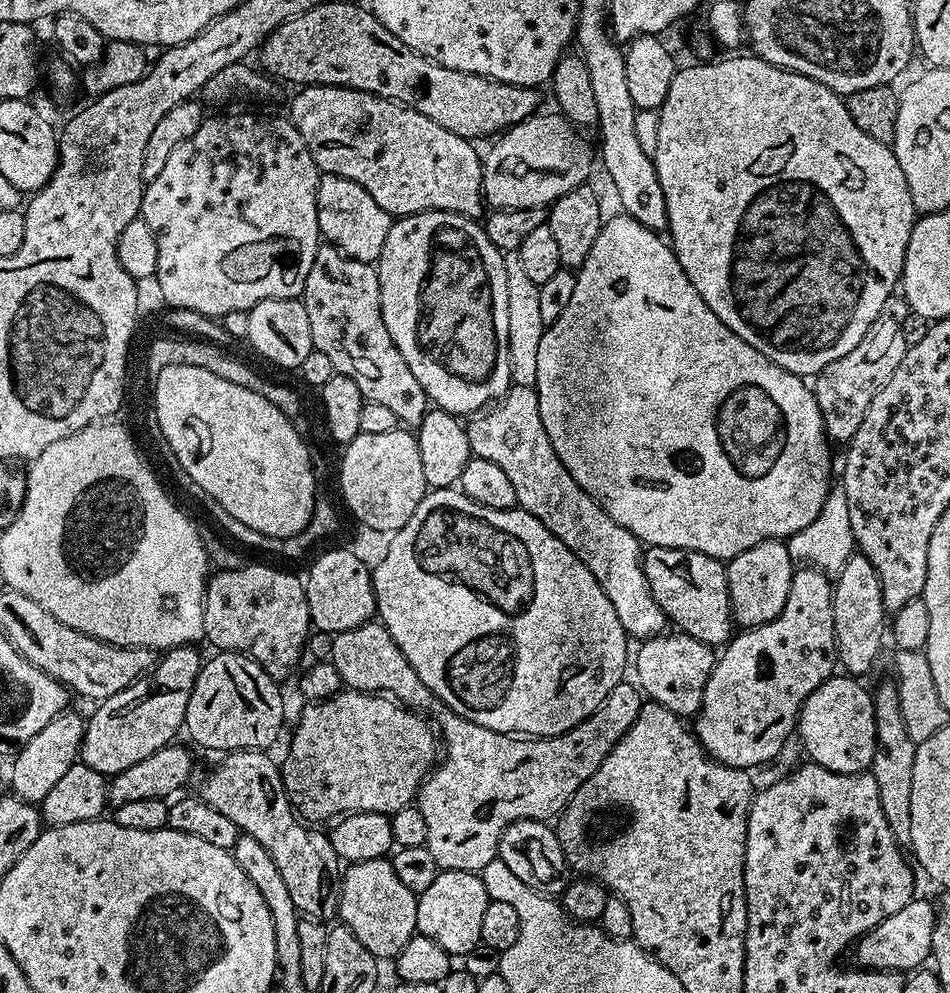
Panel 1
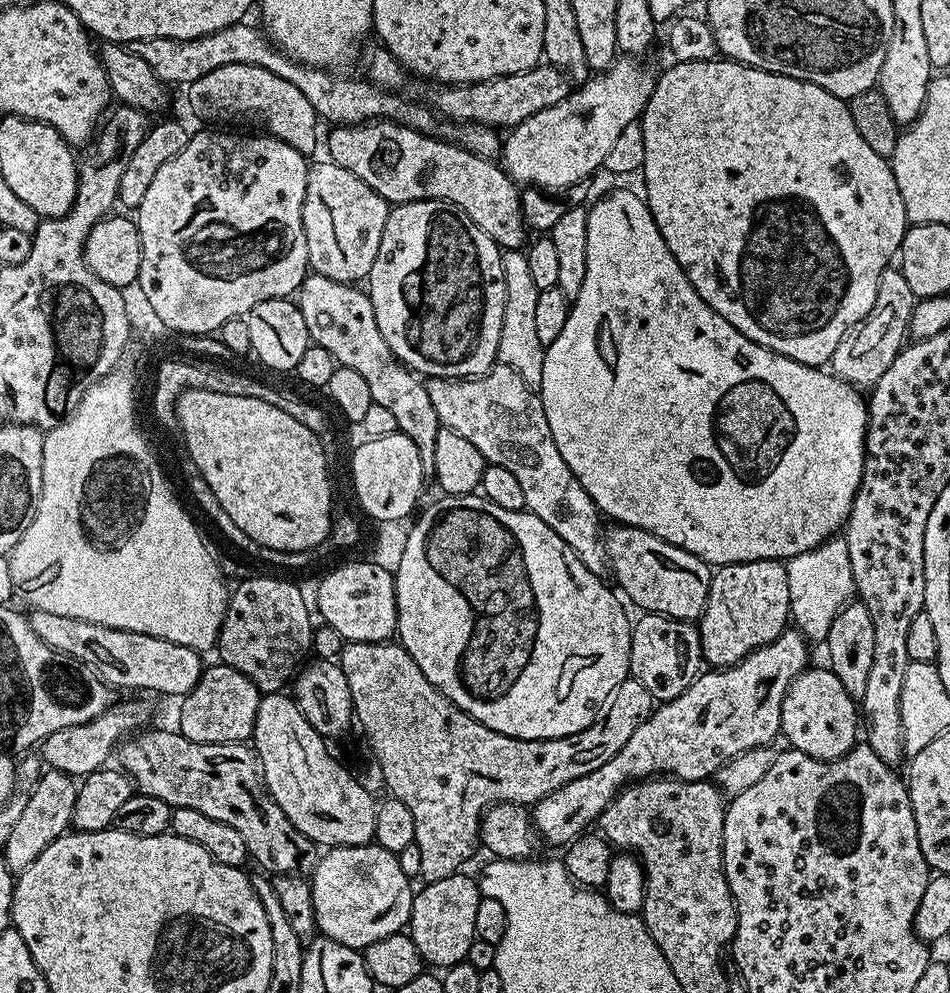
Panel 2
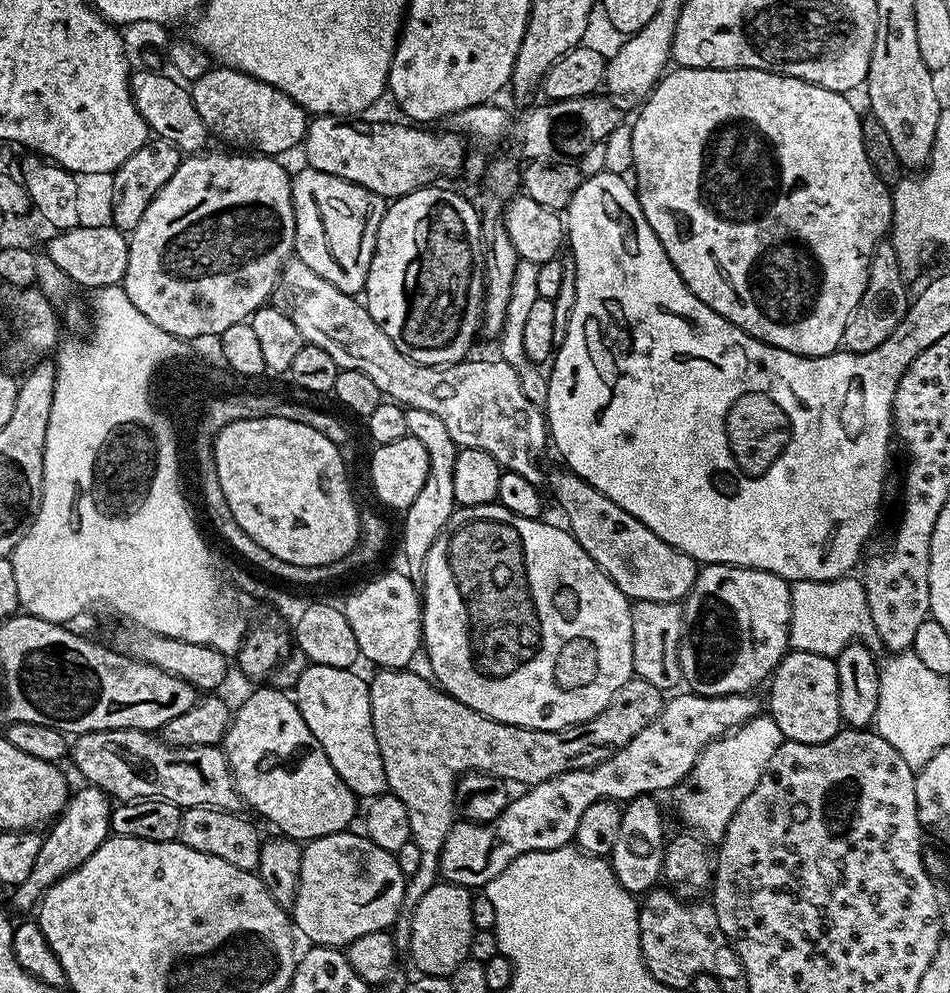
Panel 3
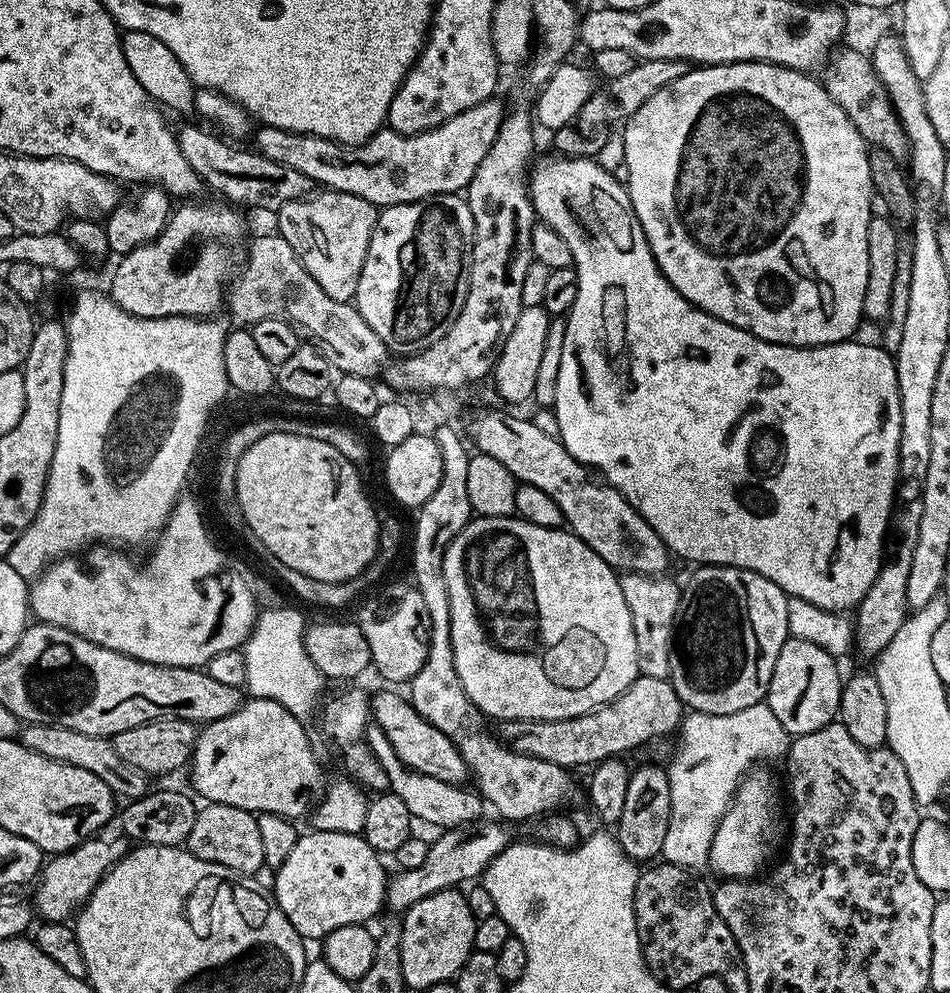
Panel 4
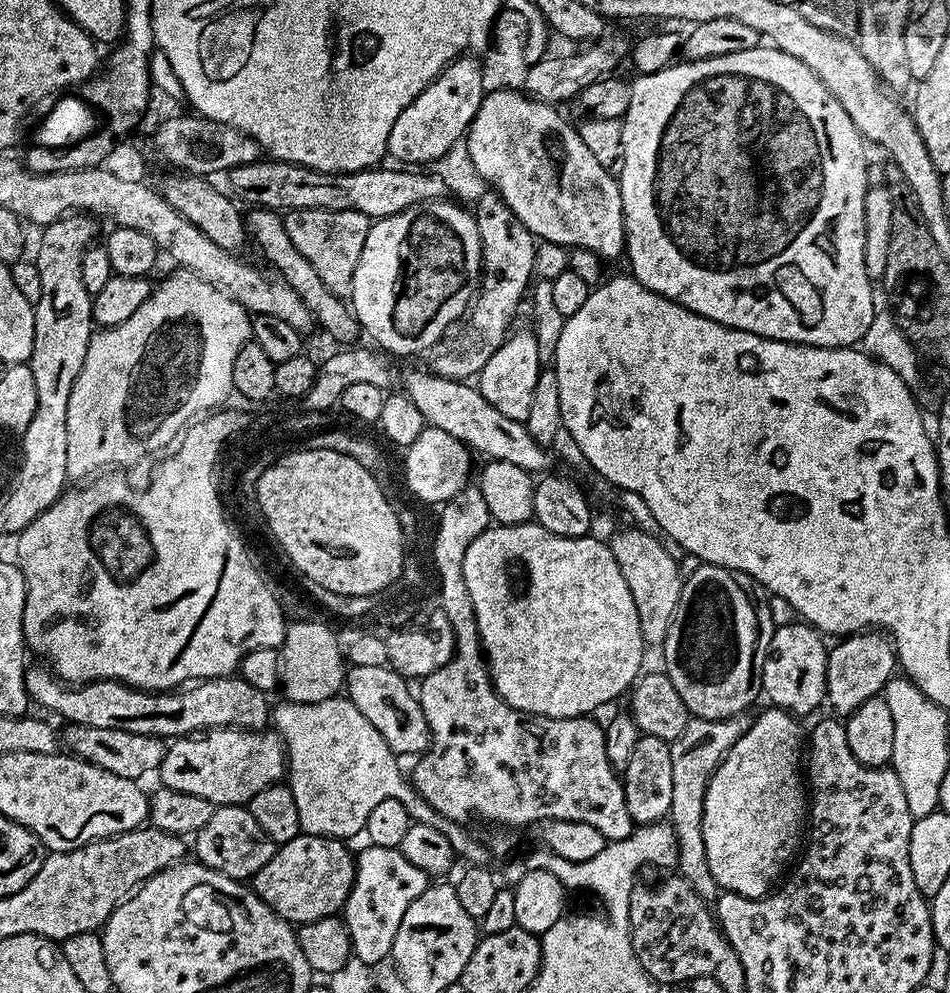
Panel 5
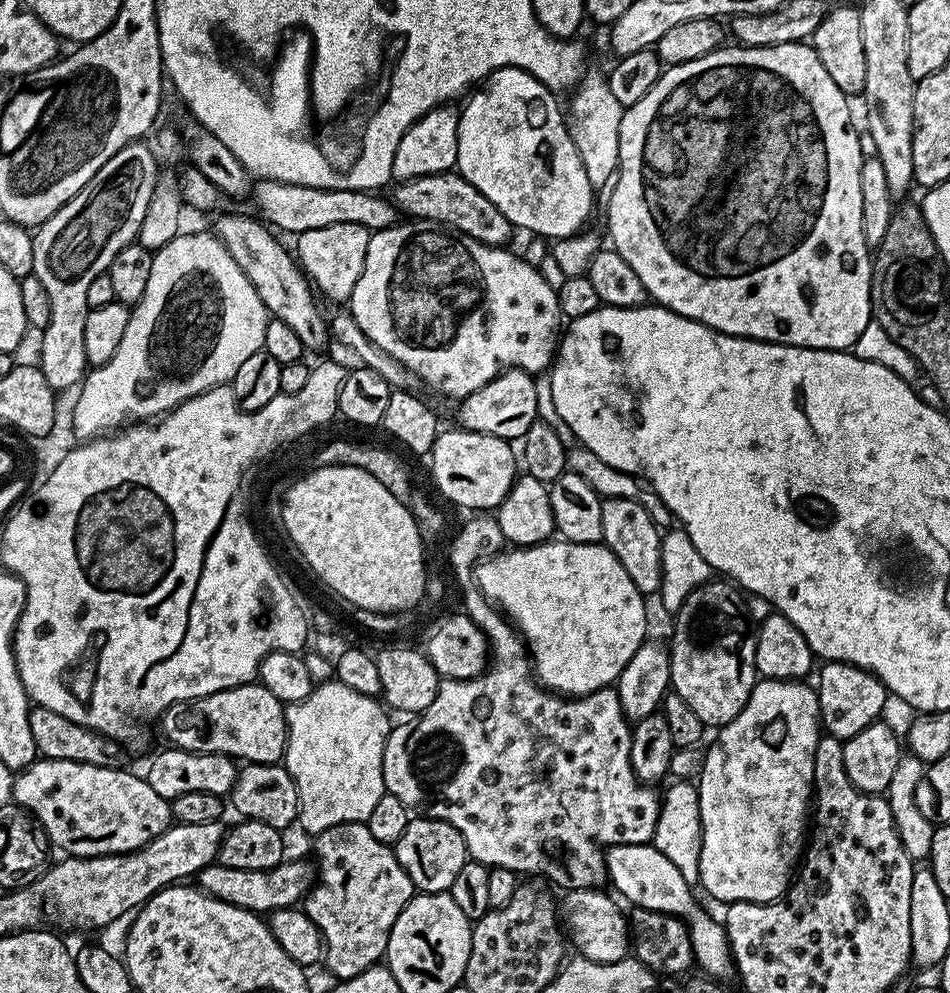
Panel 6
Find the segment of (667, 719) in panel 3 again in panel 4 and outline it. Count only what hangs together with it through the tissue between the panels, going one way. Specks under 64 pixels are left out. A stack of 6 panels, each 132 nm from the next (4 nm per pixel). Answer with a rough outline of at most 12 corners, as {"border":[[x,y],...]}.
{"border":[[481,818],[441,831],[422,866],[389,879],[403,914],[443,888],[483,877],[510,843]]}

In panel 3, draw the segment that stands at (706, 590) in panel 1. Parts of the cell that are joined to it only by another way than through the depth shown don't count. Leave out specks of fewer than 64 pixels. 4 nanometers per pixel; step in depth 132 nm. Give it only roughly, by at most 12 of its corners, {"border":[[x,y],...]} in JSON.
{"border":[[571,470],[546,484],[629,601],[680,602],[697,561]]}

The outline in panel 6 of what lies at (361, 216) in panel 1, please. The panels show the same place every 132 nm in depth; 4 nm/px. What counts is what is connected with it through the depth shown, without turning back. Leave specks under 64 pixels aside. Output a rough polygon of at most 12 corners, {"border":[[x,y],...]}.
{"border":[[322,226],[295,237],[315,291],[351,301],[369,231]]}

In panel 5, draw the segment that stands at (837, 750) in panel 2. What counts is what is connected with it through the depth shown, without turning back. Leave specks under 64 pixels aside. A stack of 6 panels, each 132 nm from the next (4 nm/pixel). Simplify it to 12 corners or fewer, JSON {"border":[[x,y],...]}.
{"border":[[776,628],[760,687],[805,718],[826,700],[825,637]]}

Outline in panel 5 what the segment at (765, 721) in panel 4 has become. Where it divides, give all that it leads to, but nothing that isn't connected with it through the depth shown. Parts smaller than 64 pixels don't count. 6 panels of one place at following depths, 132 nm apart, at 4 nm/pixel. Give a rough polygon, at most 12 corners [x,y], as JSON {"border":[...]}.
{"border":[[753,717],[689,719],[671,741],[675,867],[709,902],[722,889],[702,834],[706,786]]}

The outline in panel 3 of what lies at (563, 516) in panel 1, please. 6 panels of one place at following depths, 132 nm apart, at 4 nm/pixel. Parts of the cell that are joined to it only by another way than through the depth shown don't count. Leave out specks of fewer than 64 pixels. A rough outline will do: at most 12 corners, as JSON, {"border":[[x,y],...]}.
{"border":[[289,260],[306,344],[534,485],[550,433],[499,358],[419,364],[356,296]]}

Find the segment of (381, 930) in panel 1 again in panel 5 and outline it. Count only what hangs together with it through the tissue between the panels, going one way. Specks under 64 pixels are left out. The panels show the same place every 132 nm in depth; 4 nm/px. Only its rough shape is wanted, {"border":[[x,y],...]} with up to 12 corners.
{"border":[[295,836],[252,877],[293,926],[343,909],[354,852]]}

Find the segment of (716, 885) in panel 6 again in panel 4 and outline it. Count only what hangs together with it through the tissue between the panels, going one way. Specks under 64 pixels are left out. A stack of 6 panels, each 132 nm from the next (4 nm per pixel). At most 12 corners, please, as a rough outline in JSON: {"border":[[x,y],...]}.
{"border":[[767,767],[736,787],[710,846],[717,877],[747,880],[781,847]]}

